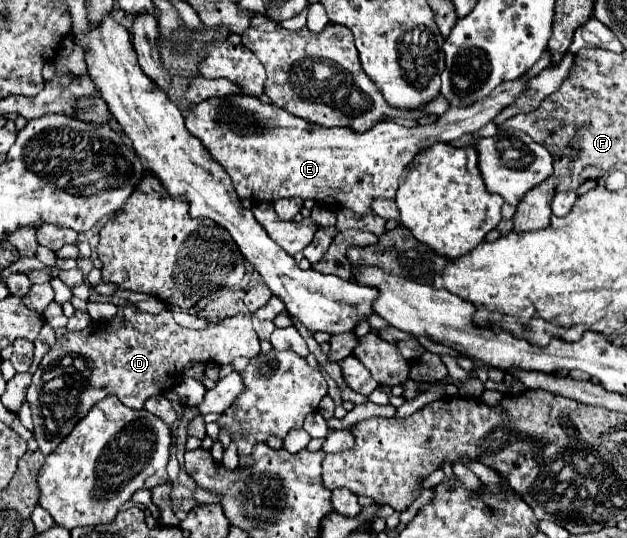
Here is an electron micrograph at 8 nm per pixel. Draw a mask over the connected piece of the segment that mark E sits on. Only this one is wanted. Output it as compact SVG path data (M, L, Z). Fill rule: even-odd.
M528 77L502 83L484 101L466 109L450 107L436 123L404 127L382 121L372 131L350 131L346 127L318 127L296 115L288 115L274 103L262 103L254 95L226 95L206 99L190 109L186 129L196 135L212 157L228 171L240 199L272 201L300 197L326 203L336 209L352 209L366 215L374 199L394 199L398 179L414 155L438 141L454 141L474 133L492 121L502 109L512 105L526 91Z

